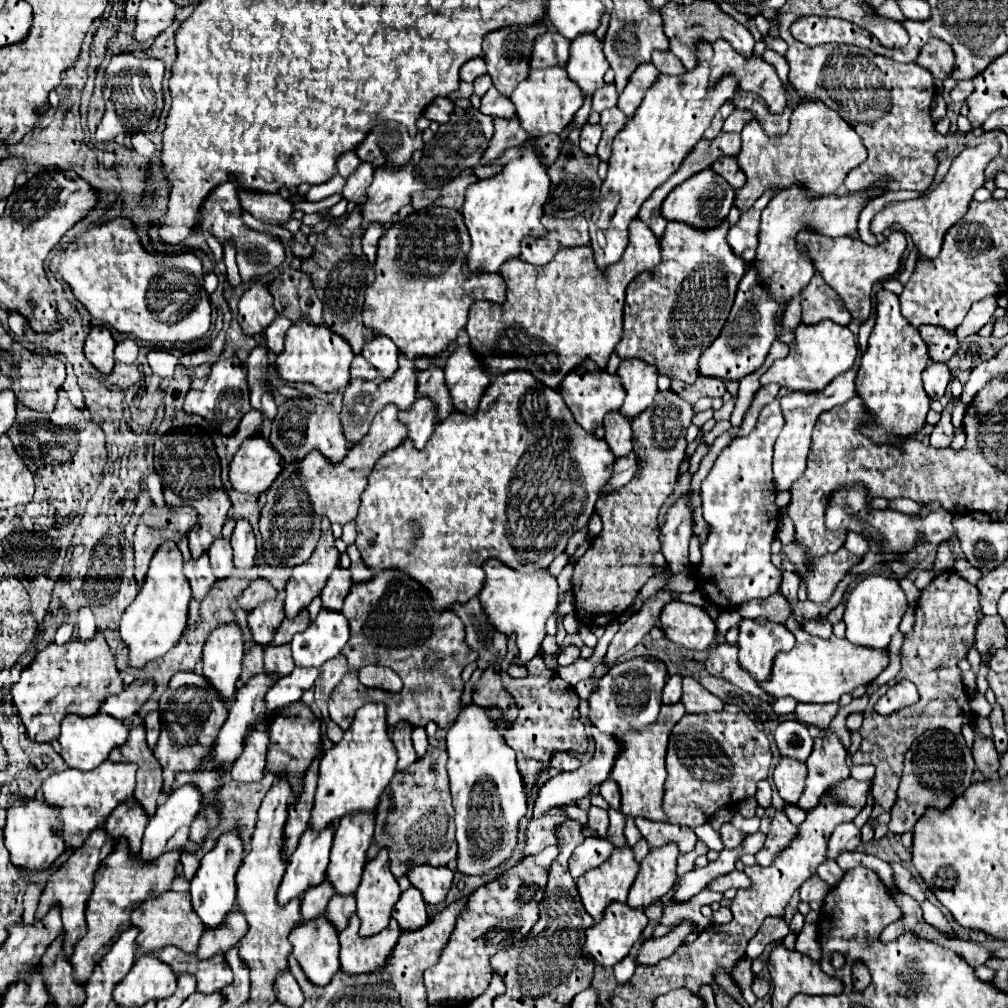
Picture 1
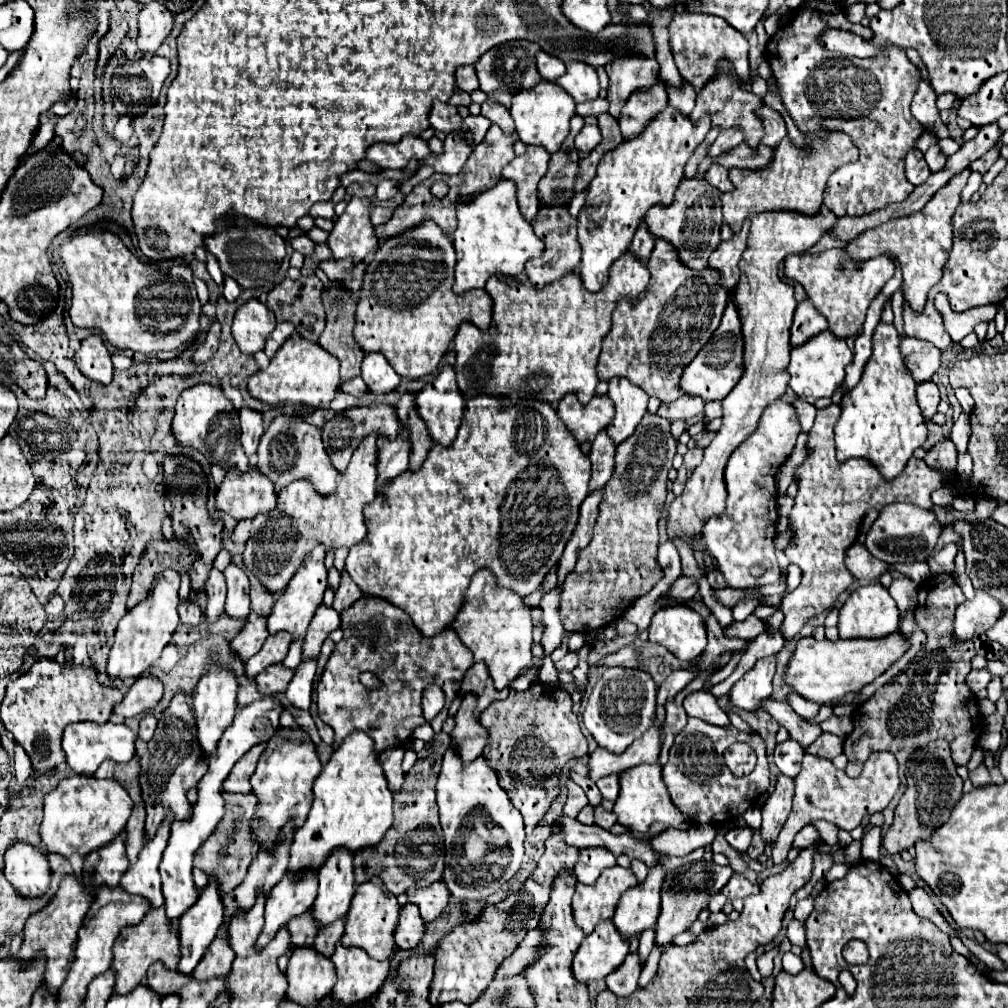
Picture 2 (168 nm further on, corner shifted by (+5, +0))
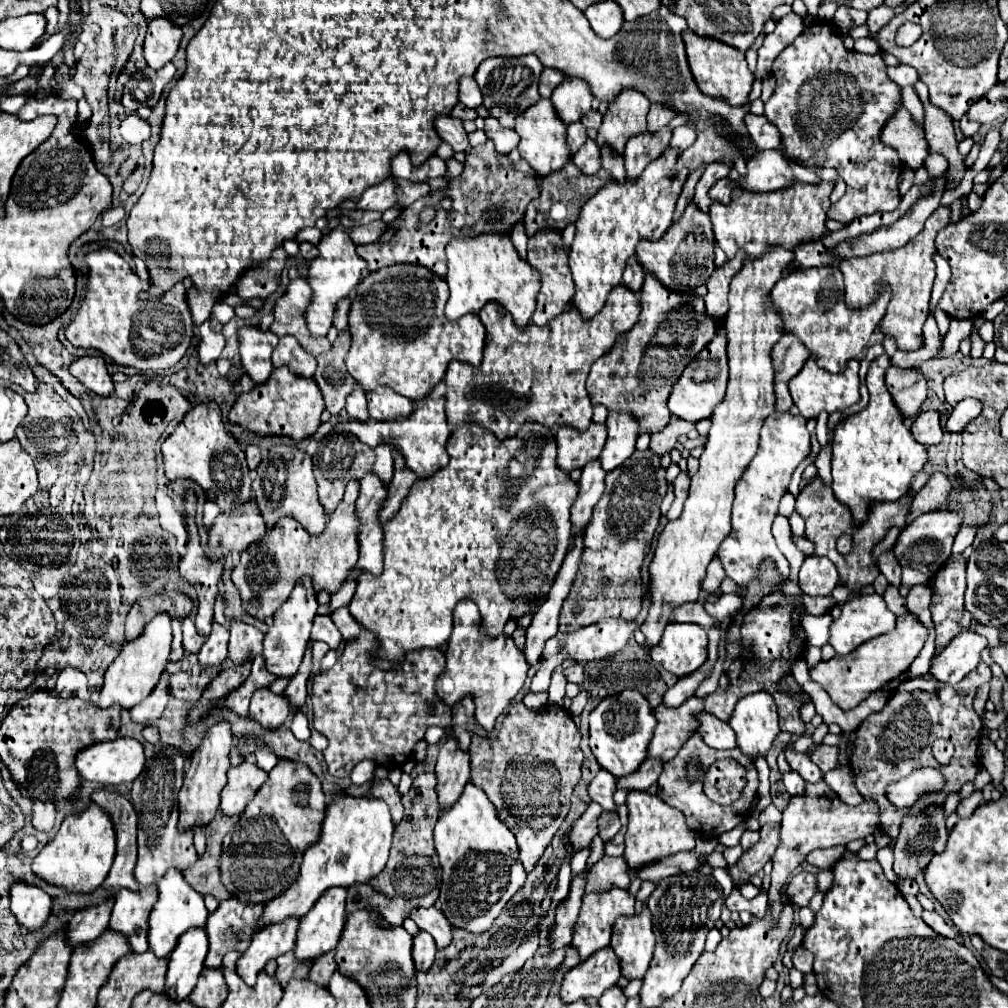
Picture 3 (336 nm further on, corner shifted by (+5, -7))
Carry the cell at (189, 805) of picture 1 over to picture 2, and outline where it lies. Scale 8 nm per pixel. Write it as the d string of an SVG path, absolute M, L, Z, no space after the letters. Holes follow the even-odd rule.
M165 822L153 840L145 844L145 848L139 854L139 860L135 866L131 866L123 878L121 878L121 888L129 894L143 896L149 900L151 908L163 906L163 894L161 894L161 878L159 878L159 862L161 854L167 846L167 836L169 836L169 826L171 822Z

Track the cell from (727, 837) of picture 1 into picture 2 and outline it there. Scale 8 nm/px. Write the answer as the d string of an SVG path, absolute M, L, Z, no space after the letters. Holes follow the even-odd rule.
M743 826L743 828L733 828L731 832L727 832L727 842L739 850L739 852L745 852L751 844L751 836L753 836L753 830L749 826Z

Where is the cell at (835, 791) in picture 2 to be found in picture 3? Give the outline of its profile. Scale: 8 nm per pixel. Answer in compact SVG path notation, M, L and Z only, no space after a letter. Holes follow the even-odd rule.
M823 781L821 787L807 783L803 795L793 795L789 799L789 805L783 811L781 821L781 843L773 855L773 871L771 871L771 887L769 887L769 907L773 913L773 919L779 917L781 901L783 901L783 885L787 883L789 875L801 865L813 849L825 849L833 845L845 845L853 839L863 839L871 835L879 827L879 805L875 799L863 801L857 807L851 807L839 799ZM817 789L817 791L815 791ZM825 789L825 791L821 791Z

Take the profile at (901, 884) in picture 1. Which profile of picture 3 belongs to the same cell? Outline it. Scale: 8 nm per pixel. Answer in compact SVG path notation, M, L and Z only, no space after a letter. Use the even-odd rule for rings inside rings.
M923 911L921 917L923 917L923 921L925 921L933 931L937 931L939 935L951 937L951 939L959 939L959 931L953 929L953 927L949 927L937 911Z

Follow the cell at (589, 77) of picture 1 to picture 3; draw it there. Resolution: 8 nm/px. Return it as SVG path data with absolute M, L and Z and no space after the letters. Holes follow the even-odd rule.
M567 77L551 95L551 101L557 109L557 115L565 123L579 121L587 111L591 111L593 99L595 97L593 97L587 81L571 79L571 77Z

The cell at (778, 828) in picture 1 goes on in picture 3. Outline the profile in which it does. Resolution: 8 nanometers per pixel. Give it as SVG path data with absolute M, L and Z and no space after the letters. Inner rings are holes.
M831 847L831 849L817 849L811 853L811 865L817 865L821 869L833 869L831 865L837 863L837 859L841 859L845 847Z

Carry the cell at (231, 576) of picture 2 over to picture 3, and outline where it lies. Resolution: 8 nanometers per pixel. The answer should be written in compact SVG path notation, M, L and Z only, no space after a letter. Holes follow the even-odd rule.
M229 619L229 659L233 663L243 663L243 659L255 657L263 651L263 633L257 631L253 625L243 623L239 619Z

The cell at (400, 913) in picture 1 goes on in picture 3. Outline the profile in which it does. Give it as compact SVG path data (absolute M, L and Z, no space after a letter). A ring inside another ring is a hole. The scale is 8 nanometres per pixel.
M419 931L415 937L413 937L413 963L415 963L415 969L423 971L427 967L431 967L433 959L435 959L435 941L431 939L429 933L425 931Z

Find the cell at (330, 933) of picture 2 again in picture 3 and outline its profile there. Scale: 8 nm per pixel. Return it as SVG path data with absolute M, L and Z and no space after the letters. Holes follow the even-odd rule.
M329 951L325 955L319 955L315 961L313 961L313 967L311 967L311 973L309 973L309 979L321 987L327 987L333 971L337 969L337 963L335 963L335 953Z

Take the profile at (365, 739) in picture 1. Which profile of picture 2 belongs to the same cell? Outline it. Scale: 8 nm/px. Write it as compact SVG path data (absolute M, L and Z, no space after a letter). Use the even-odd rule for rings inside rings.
M363 732L347 736L339 750L333 752L331 760L315 780L313 794L315 800L309 818L303 828L295 832L291 844L287 872L293 878L299 878L307 870L317 872L335 848L345 848L355 854L357 850L377 846L393 824L393 796L387 788L387 780L383 778L381 764L375 756L373 740Z

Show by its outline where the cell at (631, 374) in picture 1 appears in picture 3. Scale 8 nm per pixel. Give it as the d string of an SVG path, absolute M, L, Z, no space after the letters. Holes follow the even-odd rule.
M611 411L607 421L607 443L601 453L601 465L605 471L613 471L623 465L625 459L635 451L635 441L639 433L639 419L629 411Z

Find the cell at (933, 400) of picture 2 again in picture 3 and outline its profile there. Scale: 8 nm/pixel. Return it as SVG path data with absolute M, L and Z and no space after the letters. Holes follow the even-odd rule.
M935 409L921 411L911 419L911 433L923 445L937 445L941 441L941 425L939 413Z

